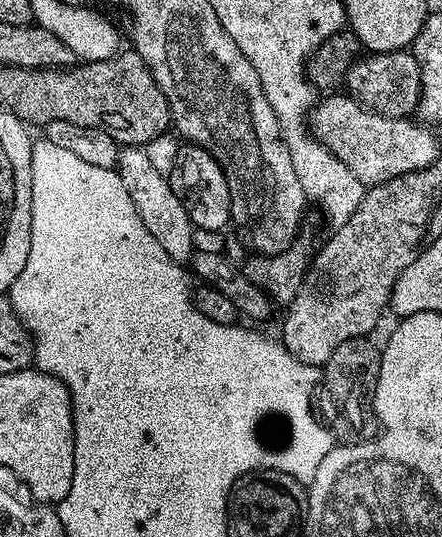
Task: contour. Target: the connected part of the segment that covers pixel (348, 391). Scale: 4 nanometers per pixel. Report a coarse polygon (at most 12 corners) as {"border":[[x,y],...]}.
{"border":[[340,342],[320,372],[320,412],[335,441],[380,431],[374,395],[382,353]]}

